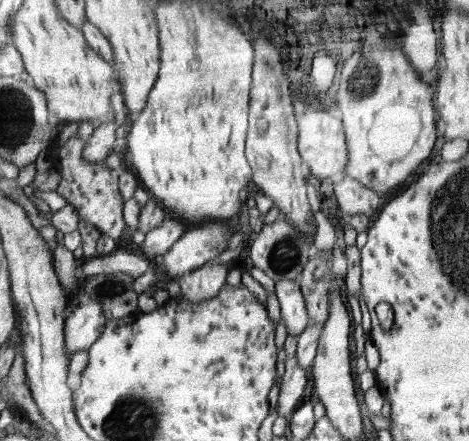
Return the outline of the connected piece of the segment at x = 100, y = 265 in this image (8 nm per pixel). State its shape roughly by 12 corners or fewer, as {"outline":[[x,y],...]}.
{"outline":[[119,248],[79,266],[79,276],[143,276],[153,262]]}

